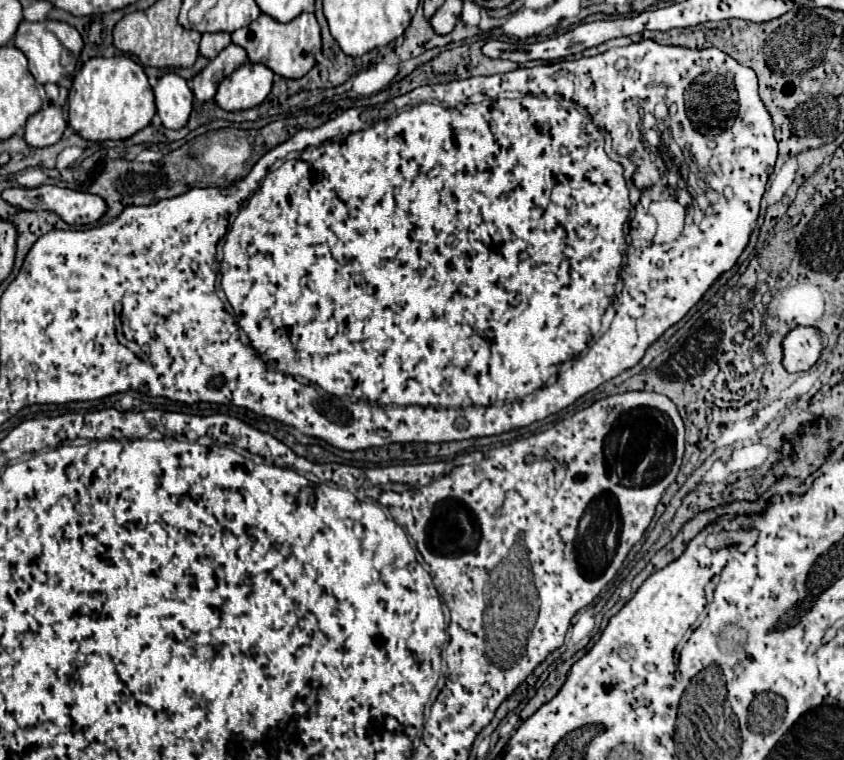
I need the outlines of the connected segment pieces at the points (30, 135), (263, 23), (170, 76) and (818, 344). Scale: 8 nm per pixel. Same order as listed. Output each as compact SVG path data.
M51 105L31 115L25 127L25 141L31 147L49 147L63 137L65 129L67 121L63 117L63 109L59 105Z
M261 13L259 19L249 23L247 27L237 29L233 35L233 43L247 51L251 63L263 63L273 73L285 79L299 79L311 71L315 65L315 53L321 51L321 31L313 13L301 13L289 23L279 23L273 17Z
M165 73L153 91L163 125L167 129L185 127L193 109L193 91L187 87L187 81L177 73Z
M797 325L785 335L781 347L783 347L781 363L785 371L789 373L809 371L819 361L823 351L821 331L817 327Z

